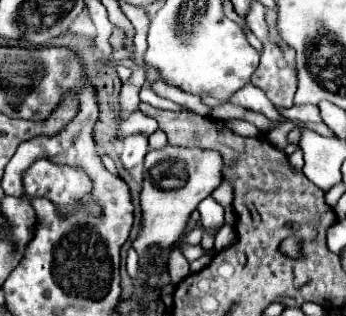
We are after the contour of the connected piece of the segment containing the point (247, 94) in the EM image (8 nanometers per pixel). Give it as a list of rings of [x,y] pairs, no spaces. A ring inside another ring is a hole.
[[[246,83],[236,95],[232,95],[232,99],[228,99],[227,103],[232,105],[240,105],[244,109],[250,109],[250,111],[258,111],[258,113],[264,113],[268,119],[272,121],[280,121],[280,113],[276,111],[276,107],[270,103],[270,99],[266,97],[266,93],[252,85],[252,83]]]

